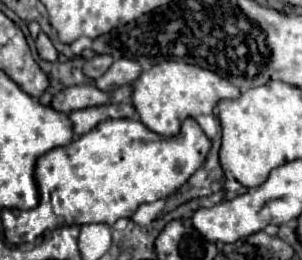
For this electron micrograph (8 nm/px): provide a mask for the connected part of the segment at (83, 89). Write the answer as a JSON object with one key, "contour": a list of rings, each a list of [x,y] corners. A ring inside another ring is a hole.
{"contour":[[[80,84],[80,86],[70,86],[64,88],[62,92],[58,92],[50,106],[58,112],[72,112],[72,110],[82,110],[82,108],[90,108],[90,106],[102,106],[108,104],[110,96],[102,90],[98,90],[94,84]]]}

